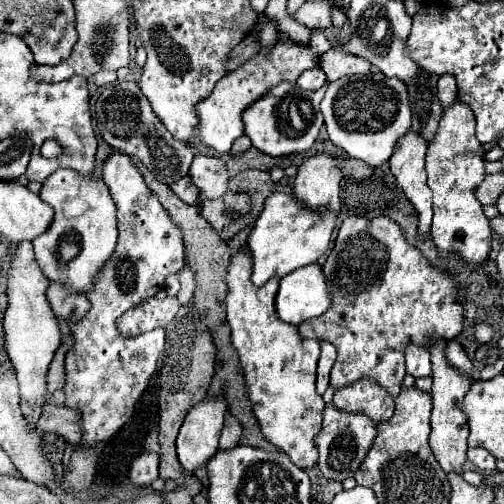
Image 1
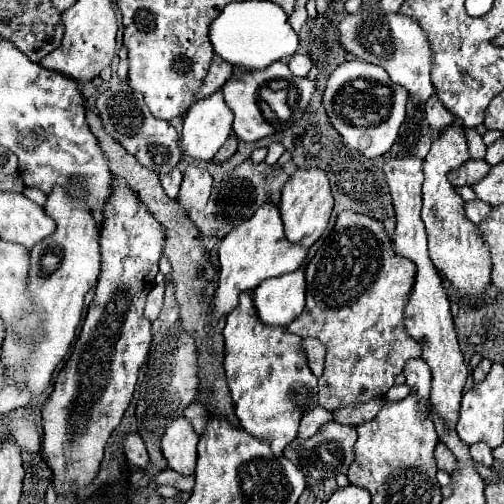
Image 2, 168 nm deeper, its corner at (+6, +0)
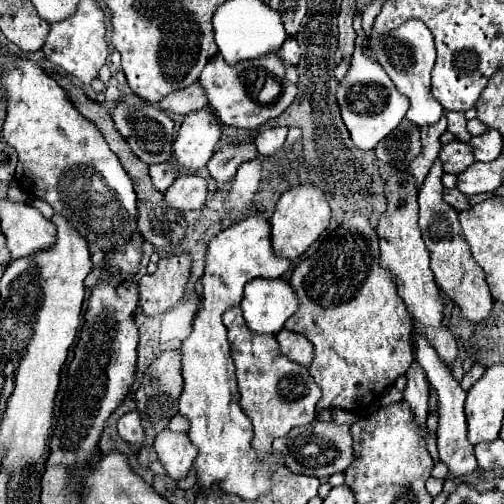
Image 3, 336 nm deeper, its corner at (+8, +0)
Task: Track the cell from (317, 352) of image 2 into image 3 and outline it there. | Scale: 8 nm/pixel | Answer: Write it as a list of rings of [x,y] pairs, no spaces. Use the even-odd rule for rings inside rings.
[[[282,329],[278,335],[276,335],[278,343],[280,343],[280,351],[296,361],[298,365],[304,365],[304,367],[310,367],[312,363],[312,355],[314,355],[314,347],[312,343],[304,337],[304,335],[298,335],[298,333],[292,333],[292,331],[286,331]]]

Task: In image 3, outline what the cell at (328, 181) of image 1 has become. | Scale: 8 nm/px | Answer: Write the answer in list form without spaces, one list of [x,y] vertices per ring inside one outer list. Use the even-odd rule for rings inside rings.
[[[292,185],[288,191],[280,195],[280,201],[276,203],[276,211],[270,219],[274,251],[288,259],[300,257],[322,235],[322,231],[328,227],[328,221],[330,221],[330,207],[320,187]]]

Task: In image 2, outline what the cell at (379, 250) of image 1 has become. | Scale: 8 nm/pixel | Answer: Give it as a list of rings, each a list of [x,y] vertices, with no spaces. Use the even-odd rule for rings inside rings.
[[[344,211],[338,215],[330,239],[326,239],[324,245],[316,251],[304,273],[308,283],[306,307],[300,317],[290,323],[288,329],[298,337],[316,337],[326,347],[324,373],[318,379],[320,405],[328,411],[336,411],[346,405],[384,397],[386,391],[394,385],[394,377],[402,373],[406,361],[420,357],[418,341],[414,341],[404,331],[402,323],[406,295],[414,283],[414,263],[392,253],[390,239],[380,221],[360,213]]]

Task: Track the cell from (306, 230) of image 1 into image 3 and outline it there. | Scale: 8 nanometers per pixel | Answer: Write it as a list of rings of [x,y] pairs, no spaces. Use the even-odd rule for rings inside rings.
[[[258,213],[220,231],[210,241],[206,257],[208,263],[202,277],[202,309],[194,317],[194,329],[190,337],[180,345],[184,391],[178,405],[180,413],[190,419],[188,435],[198,447],[198,457],[192,463],[198,475],[198,491],[208,493],[212,485],[218,485],[218,489],[224,489],[230,495],[252,501],[272,491],[272,475],[284,467],[284,457],[266,455],[260,459],[252,447],[252,423],[238,405],[234,361],[230,357],[226,327],[220,317],[228,307],[240,303],[244,285],[248,281],[256,277],[282,277],[290,269],[290,259],[278,257],[274,253],[270,241],[270,223]]]

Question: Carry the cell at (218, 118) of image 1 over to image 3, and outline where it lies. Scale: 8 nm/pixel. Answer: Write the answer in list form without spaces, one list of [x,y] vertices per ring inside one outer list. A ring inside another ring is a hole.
[[[210,107],[192,111],[180,125],[178,137],[174,141],[174,157],[188,171],[198,171],[212,157],[220,137],[222,127],[216,119],[216,111]]]

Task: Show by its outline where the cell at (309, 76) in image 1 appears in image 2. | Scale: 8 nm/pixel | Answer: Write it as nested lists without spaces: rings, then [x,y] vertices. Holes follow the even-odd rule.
[[[296,53],[296,55],[292,55],[290,57],[290,61],[288,61],[288,67],[290,67],[290,71],[294,73],[294,75],[298,75],[298,77],[306,77],[308,75],[308,71],[312,69],[312,59],[308,57],[308,55],[300,55],[300,53]]]

